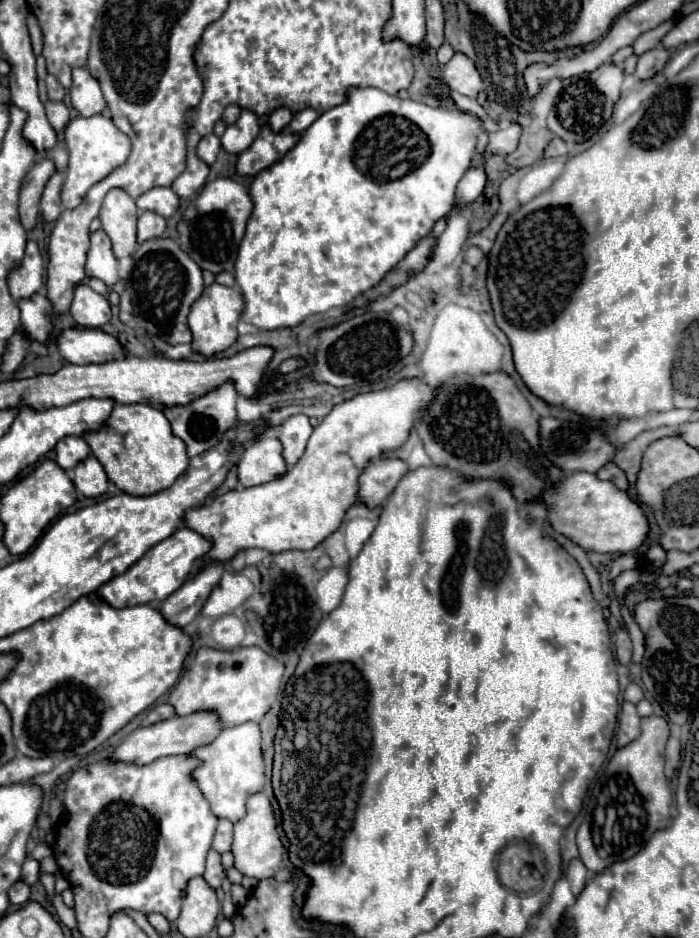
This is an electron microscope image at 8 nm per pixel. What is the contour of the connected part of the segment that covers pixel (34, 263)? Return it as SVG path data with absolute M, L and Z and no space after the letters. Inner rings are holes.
M28 242L22 264L8 276L8 286L16 300L30 298L44 286L44 260L36 242Z

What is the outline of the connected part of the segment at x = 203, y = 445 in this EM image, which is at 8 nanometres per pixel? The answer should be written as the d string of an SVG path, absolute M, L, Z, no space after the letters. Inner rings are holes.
M226 382L224 386L212 390L210 394L204 394L202 398L190 402L186 406L164 408L164 414L172 424L172 432L186 442L190 458L204 454L206 450L212 450L214 446L218 446L222 442L222 438L226 436L226 432L236 424L236 410L234 410L236 398L238 398L238 394L236 394L234 386L230 386L230 382Z

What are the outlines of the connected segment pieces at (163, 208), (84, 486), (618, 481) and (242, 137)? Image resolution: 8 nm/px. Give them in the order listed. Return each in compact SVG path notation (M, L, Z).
M152 188L136 200L136 206L142 212L150 210L150 212L162 214L164 218L174 216L174 212L178 210L178 204L180 204L180 198L174 194L172 188Z
M94 456L86 458L86 462L80 462L72 470L72 482L86 498L98 498L108 490L106 472Z
M608 462L604 468L600 468L596 476L598 476L600 480L608 480L608 482L612 482L616 488L624 488L624 490L628 490L628 480L626 480L624 472L622 472L614 462Z
M242 110L240 118L226 128L222 136L222 146L232 154L240 154L254 142L258 132L260 132L258 116L252 110Z

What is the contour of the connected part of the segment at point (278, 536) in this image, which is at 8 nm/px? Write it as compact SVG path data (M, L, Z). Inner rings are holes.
M400 380L392 388L358 394L352 400L346 400L332 408L332 412L314 428L302 458L294 466L290 466L286 474L252 488L234 488L226 494L216 496L208 504L188 508L184 512L184 526L198 532L212 544L212 548L204 554L204 560L230 562L238 552L244 552L248 548L262 548L276 554L294 548L312 550L314 546L318 546L342 524L344 512L356 502L358 474L372 458L378 458L384 450L394 450L402 446L414 424L414 414L418 414L422 406L430 402L430 394L434 394L434 388L418 380Z

